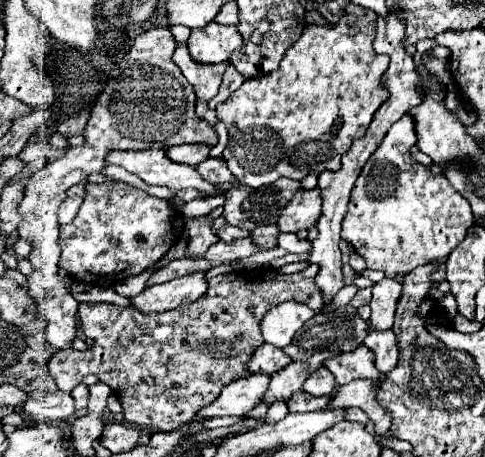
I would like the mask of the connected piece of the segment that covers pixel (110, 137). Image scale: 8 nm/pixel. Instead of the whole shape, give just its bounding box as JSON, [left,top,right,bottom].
[17,29,217,349]

